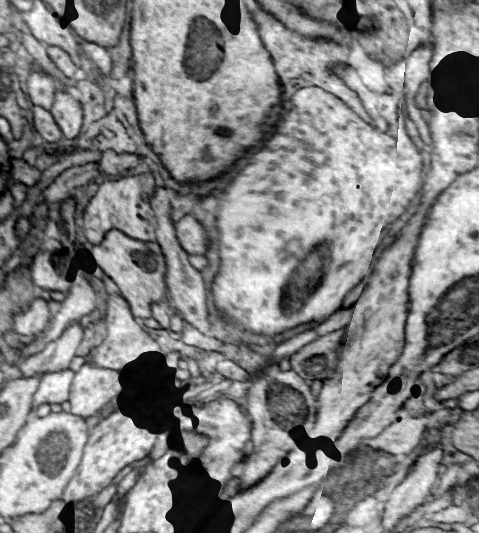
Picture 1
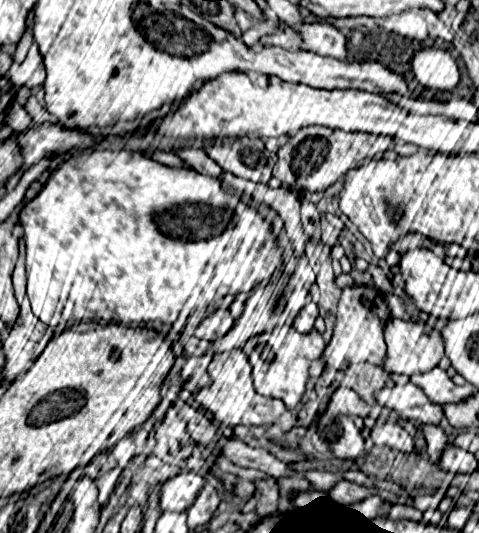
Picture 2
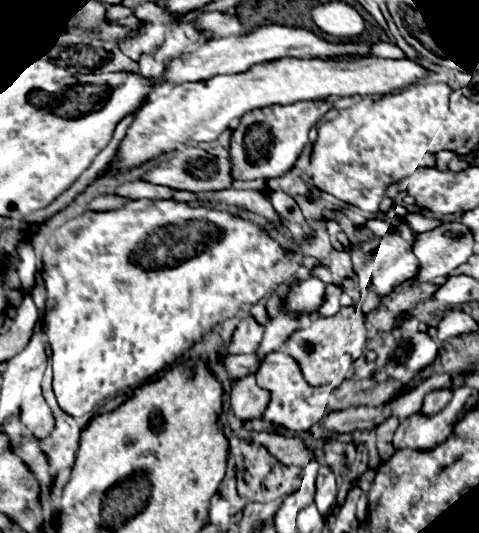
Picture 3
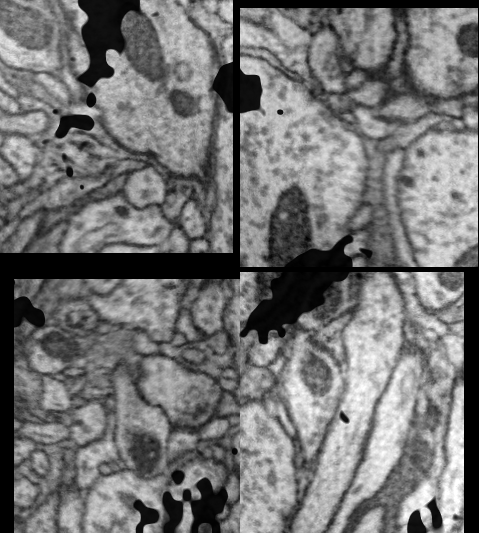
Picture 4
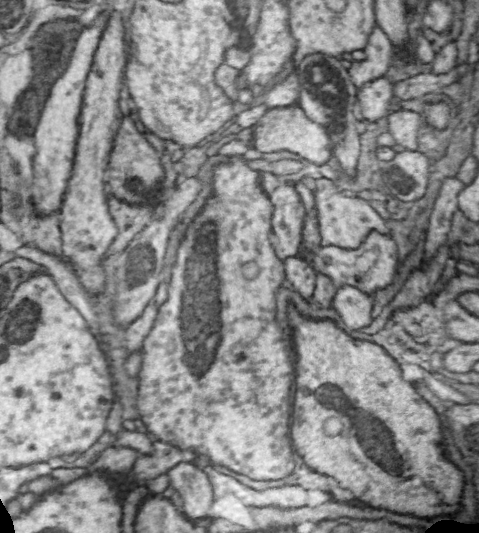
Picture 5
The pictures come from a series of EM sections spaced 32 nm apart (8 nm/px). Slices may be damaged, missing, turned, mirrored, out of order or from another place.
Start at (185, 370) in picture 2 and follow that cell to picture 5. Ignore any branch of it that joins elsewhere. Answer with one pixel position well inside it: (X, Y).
(353, 308)

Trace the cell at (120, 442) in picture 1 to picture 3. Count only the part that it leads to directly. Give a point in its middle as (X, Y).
(446, 193)

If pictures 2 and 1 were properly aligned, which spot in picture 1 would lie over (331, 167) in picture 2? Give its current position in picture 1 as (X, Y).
(262, 417)

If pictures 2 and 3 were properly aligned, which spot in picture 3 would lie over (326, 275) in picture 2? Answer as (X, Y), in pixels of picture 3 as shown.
(329, 254)

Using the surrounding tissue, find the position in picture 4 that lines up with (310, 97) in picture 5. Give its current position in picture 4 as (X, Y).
(157, 436)

